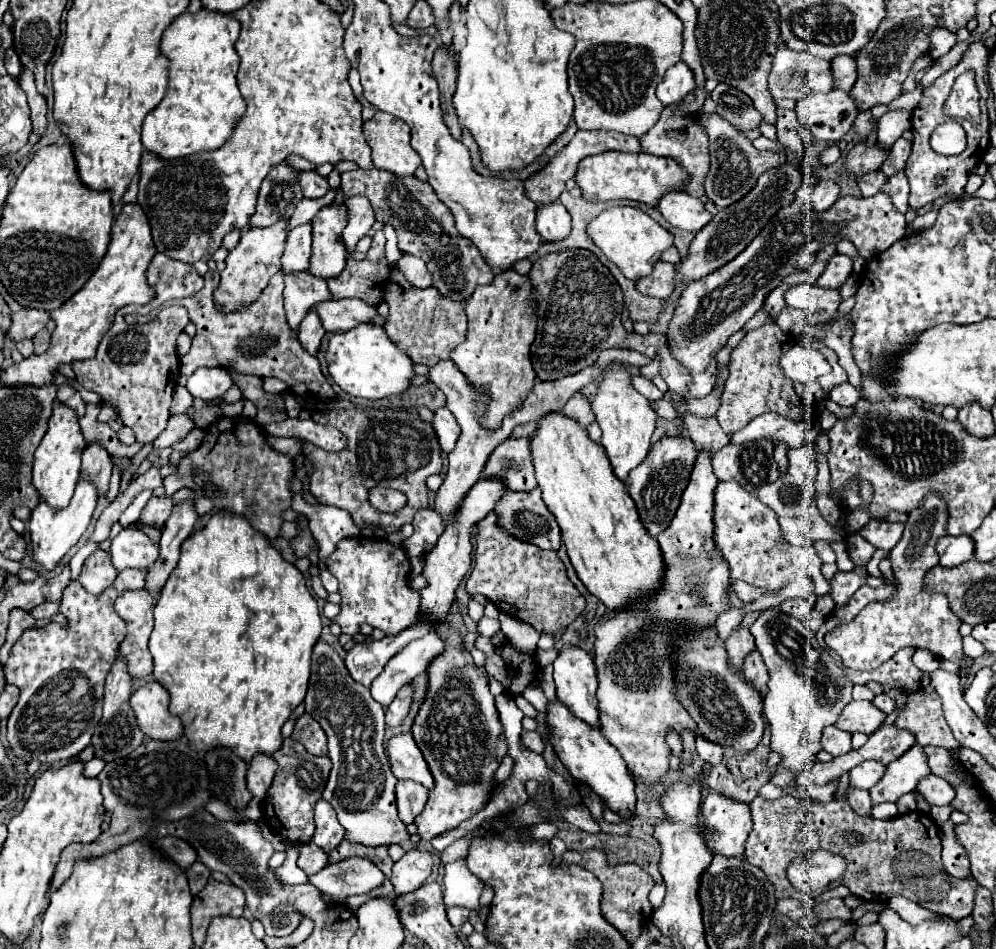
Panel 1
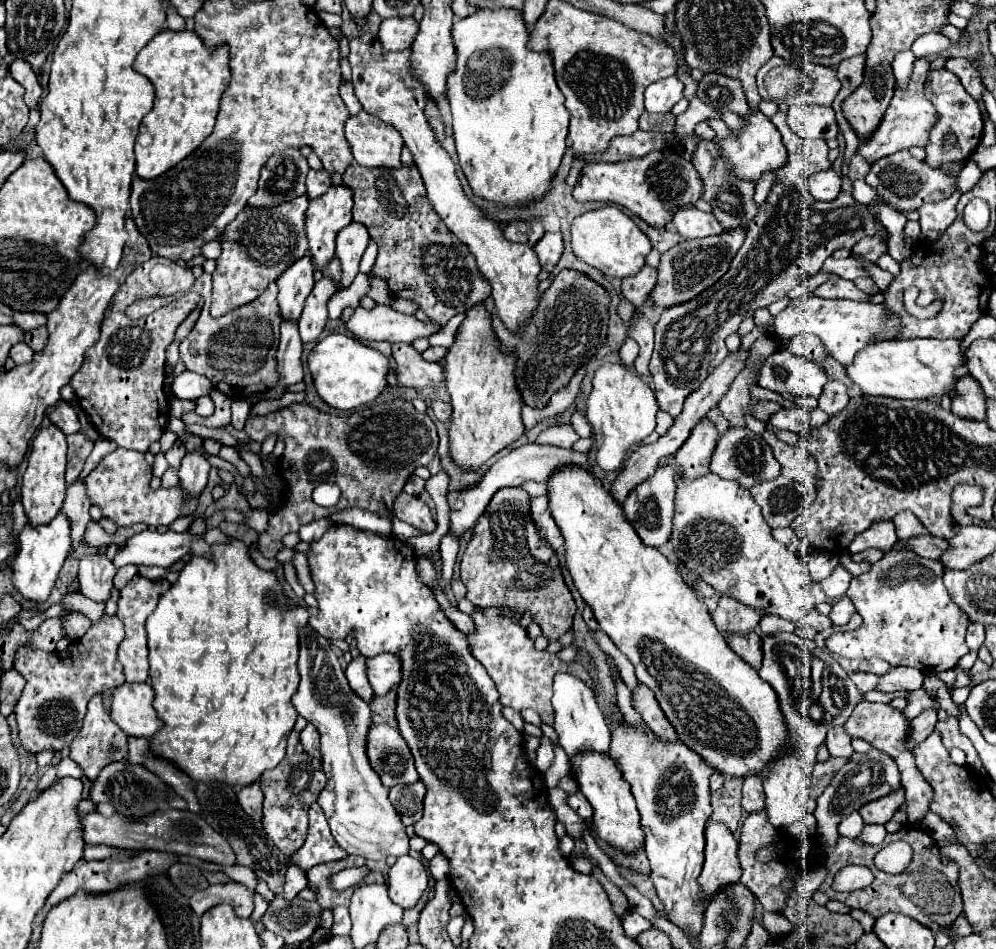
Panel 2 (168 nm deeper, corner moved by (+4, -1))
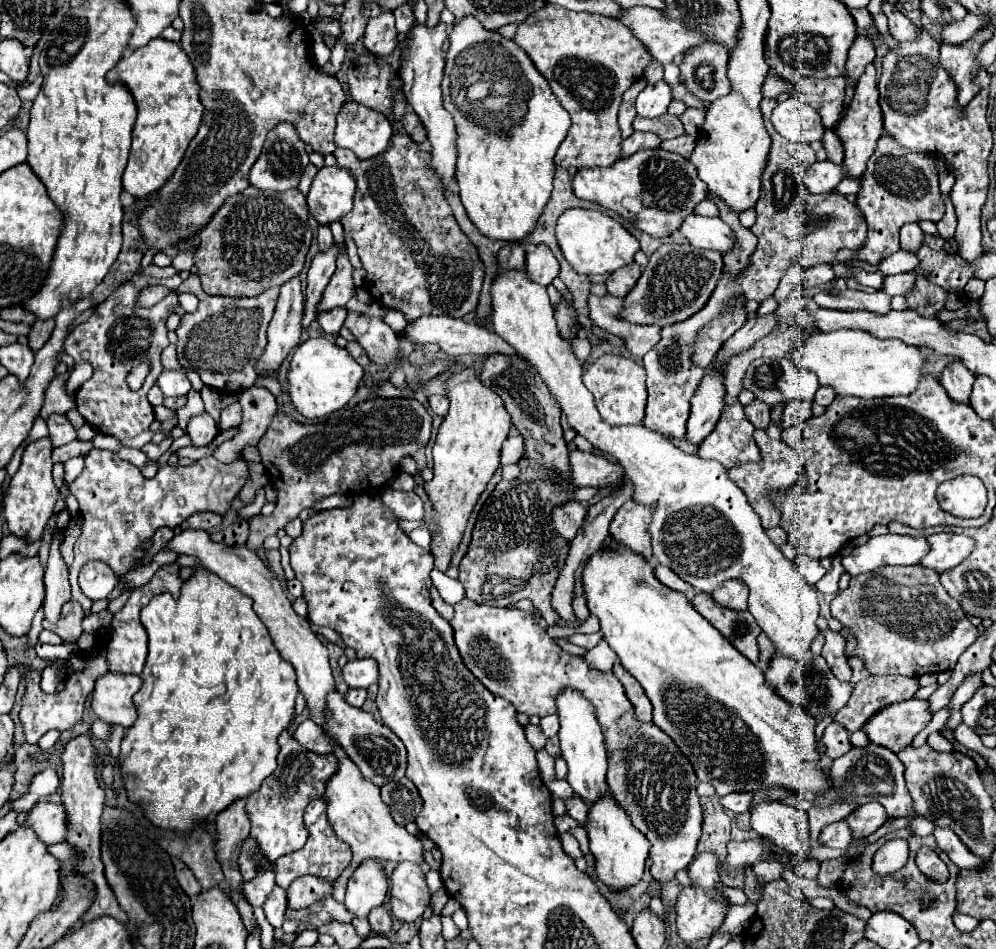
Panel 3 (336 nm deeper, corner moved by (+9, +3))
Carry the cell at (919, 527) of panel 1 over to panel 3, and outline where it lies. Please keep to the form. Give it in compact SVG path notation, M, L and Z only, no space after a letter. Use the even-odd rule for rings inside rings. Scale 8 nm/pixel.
M884 565L874 573L852 577L848 589L836 595L830 605L832 617L842 625L852 627L858 639L856 655L864 659L872 675L908 675L920 677L924 673L940 673L954 669L958 657L976 641L976 627L970 623L956 599L948 597L938 581L938 573L924 565Z

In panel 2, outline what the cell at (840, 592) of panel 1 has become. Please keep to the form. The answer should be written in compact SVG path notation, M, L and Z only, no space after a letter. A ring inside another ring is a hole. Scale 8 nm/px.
M843 595L843 599L833 605L833 609L831 609L831 613L829 613L829 619L831 619L833 625L845 625L845 623L851 619L853 613L855 613L855 609L853 609L853 605L849 603L849 597Z

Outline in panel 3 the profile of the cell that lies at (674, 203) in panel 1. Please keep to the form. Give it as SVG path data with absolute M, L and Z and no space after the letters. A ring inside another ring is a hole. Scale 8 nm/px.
M690 213L680 225L680 233L698 249L716 249L728 253L734 243L734 233L720 217L702 217Z

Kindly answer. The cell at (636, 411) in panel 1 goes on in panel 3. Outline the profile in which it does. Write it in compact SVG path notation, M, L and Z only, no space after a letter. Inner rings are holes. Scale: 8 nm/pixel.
M602 355L594 363L588 365L582 375L584 385L594 395L600 417L614 427L620 425L642 425L644 421L644 405L646 405L646 385L644 385L644 367L636 361L622 355Z

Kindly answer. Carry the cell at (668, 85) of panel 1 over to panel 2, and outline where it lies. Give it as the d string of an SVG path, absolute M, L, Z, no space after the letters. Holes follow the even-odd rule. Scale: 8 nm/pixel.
M677 77L655 81L645 91L645 109L649 113L669 113L671 107L683 97L683 83Z

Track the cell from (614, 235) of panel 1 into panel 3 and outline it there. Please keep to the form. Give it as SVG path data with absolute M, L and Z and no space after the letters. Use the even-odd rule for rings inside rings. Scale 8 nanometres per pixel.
M568 209L556 225L556 239L566 261L582 275L610 275L634 261L640 243L628 229L610 215L594 209Z

